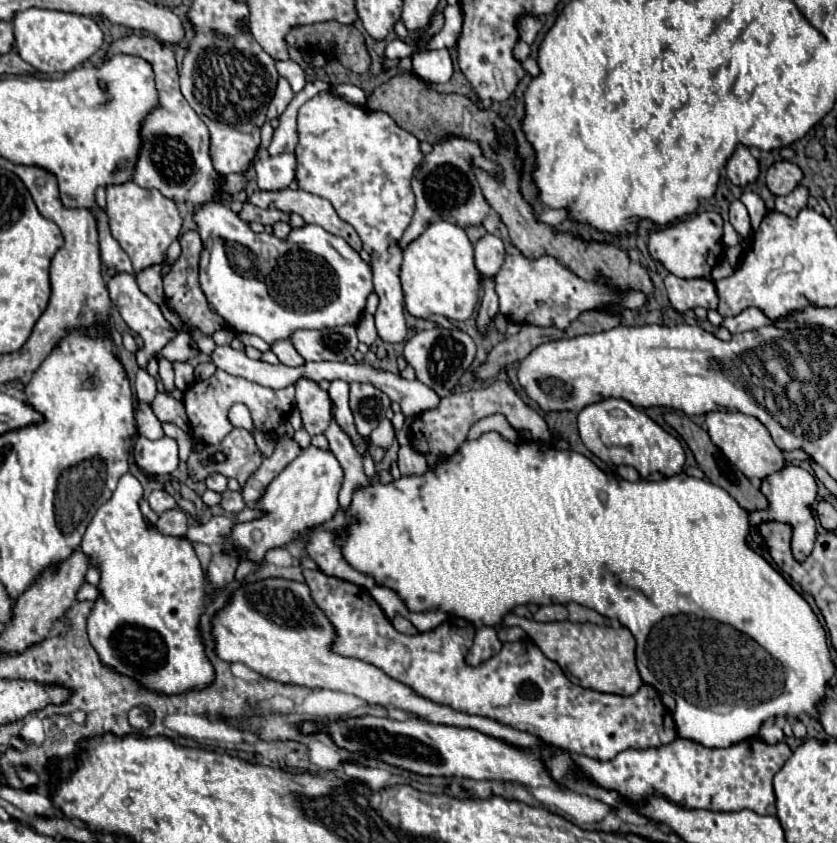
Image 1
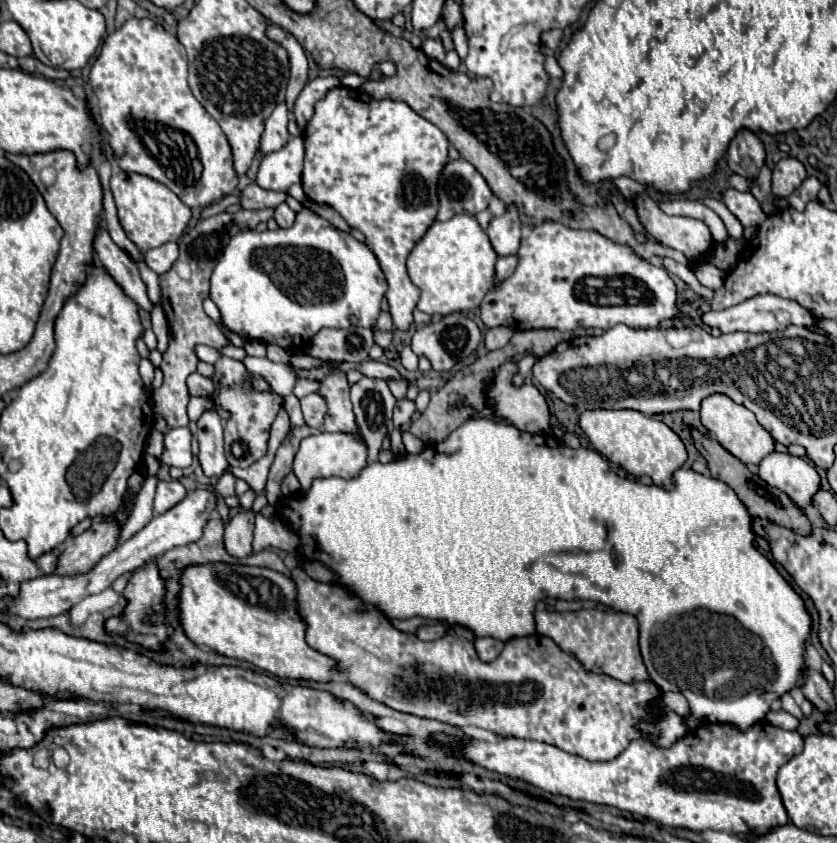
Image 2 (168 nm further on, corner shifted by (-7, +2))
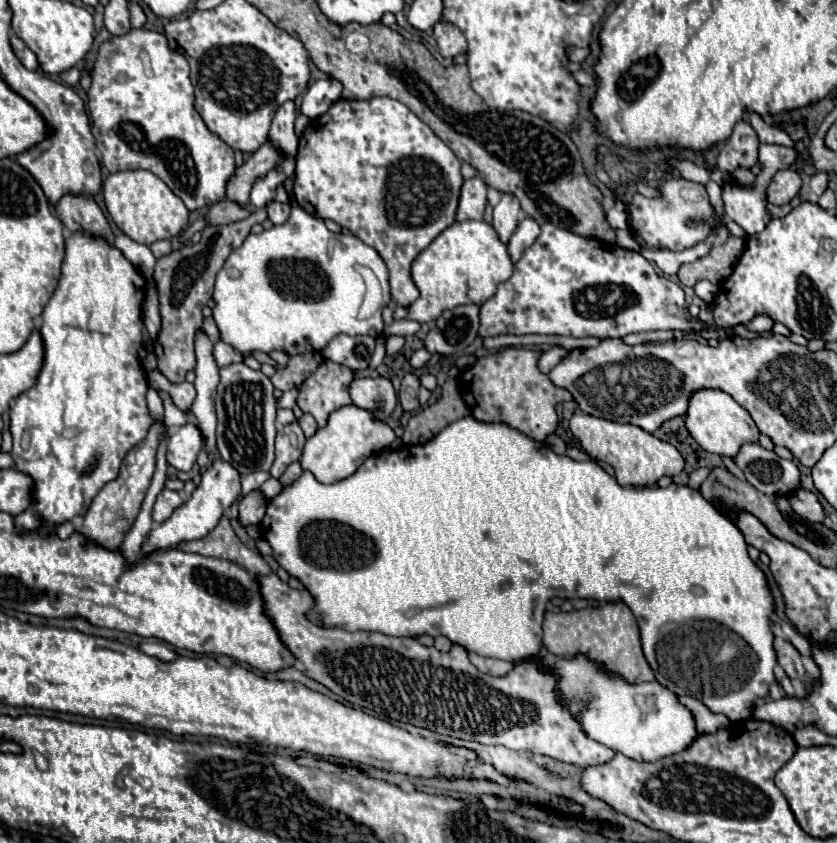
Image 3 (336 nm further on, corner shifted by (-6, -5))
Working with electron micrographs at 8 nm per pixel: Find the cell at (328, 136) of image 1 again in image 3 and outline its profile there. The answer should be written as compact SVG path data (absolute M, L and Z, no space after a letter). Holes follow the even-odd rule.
M371 98L371 100L337 100L323 116L315 118L309 122L309 126L303 130L301 138L299 138L299 152L295 158L295 200L303 210L311 210L313 214L317 214L323 220L333 220L343 228L349 228L351 234L355 234L357 238L361 238L365 244L373 246L381 258L385 260L387 268L389 268L389 282L391 282L391 296L395 300L395 304L399 306L409 306L411 302L415 302L419 298L419 290L411 278L411 262L415 260L415 256L427 248L447 226L451 226L455 222L455 212L457 212L457 204L459 204L459 188L463 186L463 176L461 176L461 160L453 154L453 150L423 122L419 120L405 104L393 100L393 98Z

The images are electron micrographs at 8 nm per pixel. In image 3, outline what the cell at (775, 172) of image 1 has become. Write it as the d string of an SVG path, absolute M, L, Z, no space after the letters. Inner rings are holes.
M793 168L779 170L767 188L767 200L775 206L783 206L789 204L791 198L799 194L799 190L801 190L799 172L795 172Z

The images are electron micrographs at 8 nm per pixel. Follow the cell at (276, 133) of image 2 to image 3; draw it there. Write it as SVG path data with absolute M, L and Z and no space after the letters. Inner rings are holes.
M265 142L239 168L235 168L231 180L227 182L227 198L235 200L235 204L247 204L253 182L265 176L269 170L273 170L279 160L281 160L281 154L277 152L277 148Z

